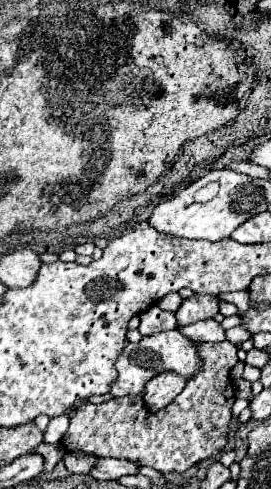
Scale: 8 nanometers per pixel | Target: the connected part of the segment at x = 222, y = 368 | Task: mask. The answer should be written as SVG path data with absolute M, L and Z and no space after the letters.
M229 341L199 343L201 371L187 379L185 389L167 407L151 413L145 407L143 395L115 397L101 405L83 403L69 419L69 429L61 439L67 451L81 451L97 457L127 459L139 465L153 467L159 473L183 473L195 463L201 463L217 455L227 445L227 433L231 423L231 405L235 401L235 389L231 381L231 369L235 367L237 347Z

